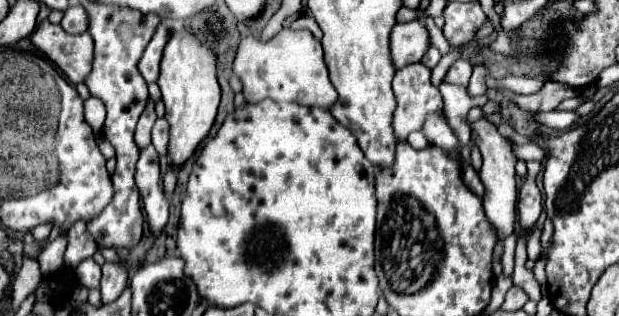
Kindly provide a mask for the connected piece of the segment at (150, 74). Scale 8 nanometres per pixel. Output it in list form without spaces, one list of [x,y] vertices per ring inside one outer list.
[[[161,22],[157,26],[157,32],[155,36],[151,38],[149,46],[145,48],[143,52],[143,58],[139,60],[139,70],[143,74],[143,78],[147,82],[157,82],[157,76],[159,76],[159,64],[161,64],[161,58],[163,58],[163,50],[169,42],[169,28]]]

